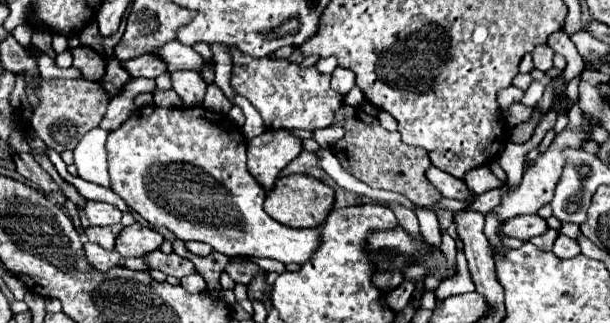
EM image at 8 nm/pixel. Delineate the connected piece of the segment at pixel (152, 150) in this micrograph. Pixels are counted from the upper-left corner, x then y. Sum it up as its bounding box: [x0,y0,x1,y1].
[107,105,319,263]

